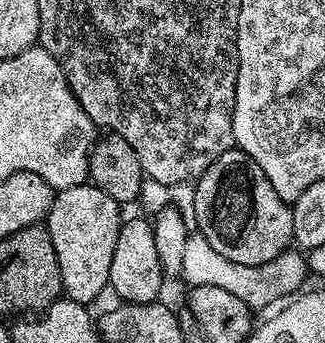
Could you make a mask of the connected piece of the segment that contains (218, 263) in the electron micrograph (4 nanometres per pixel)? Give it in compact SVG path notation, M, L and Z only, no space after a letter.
M199 233L187 236L181 269L181 278L183 282L188 282L189 286L223 287L232 295L236 295L238 299L242 299L254 311L259 311L258 309L262 309L280 298L283 300L299 292L304 287L302 285L306 277L308 278L306 259L299 250L286 250L276 259L258 266L232 263L231 260L224 259L224 255L213 250L208 241Z

